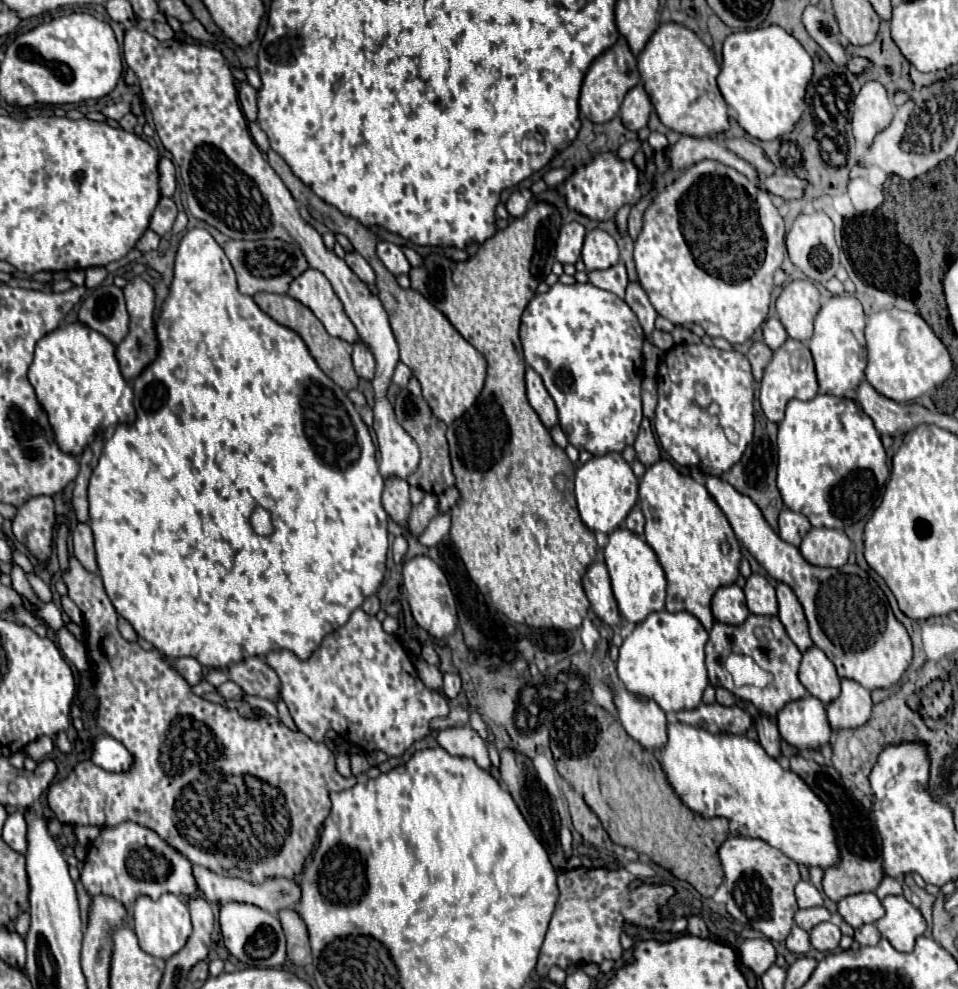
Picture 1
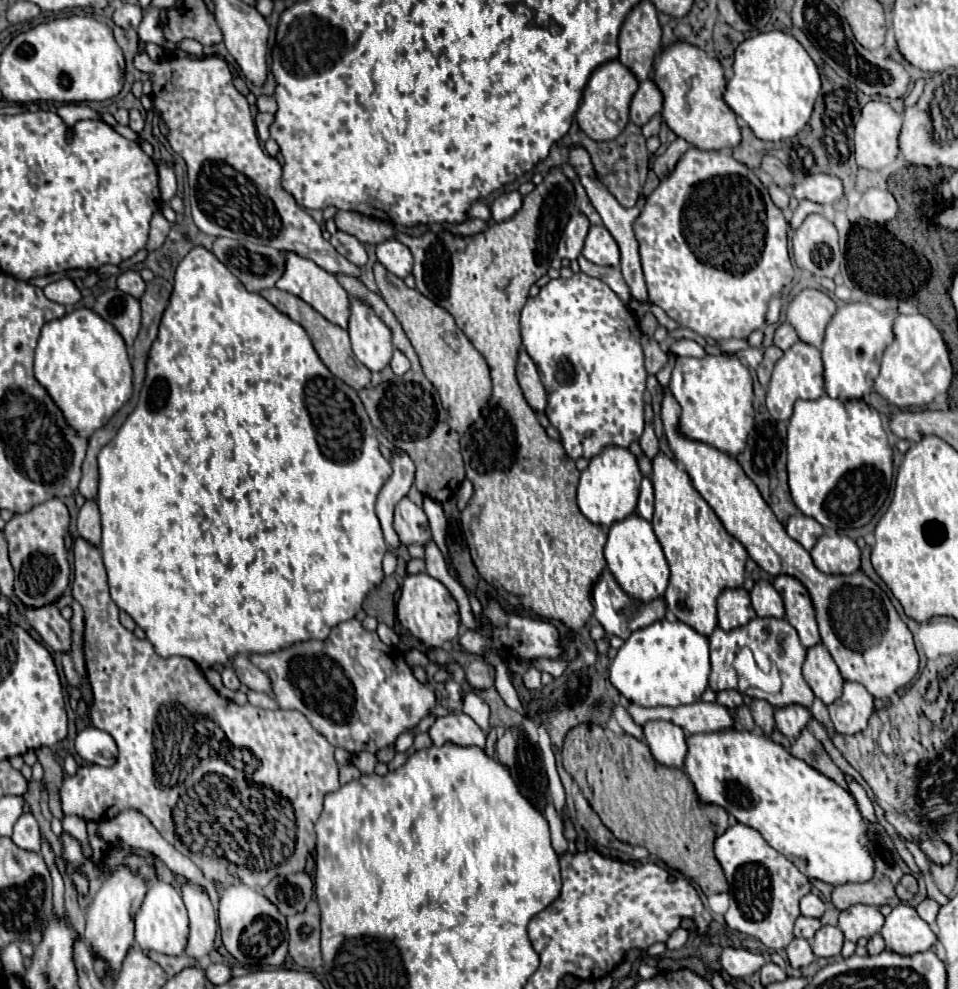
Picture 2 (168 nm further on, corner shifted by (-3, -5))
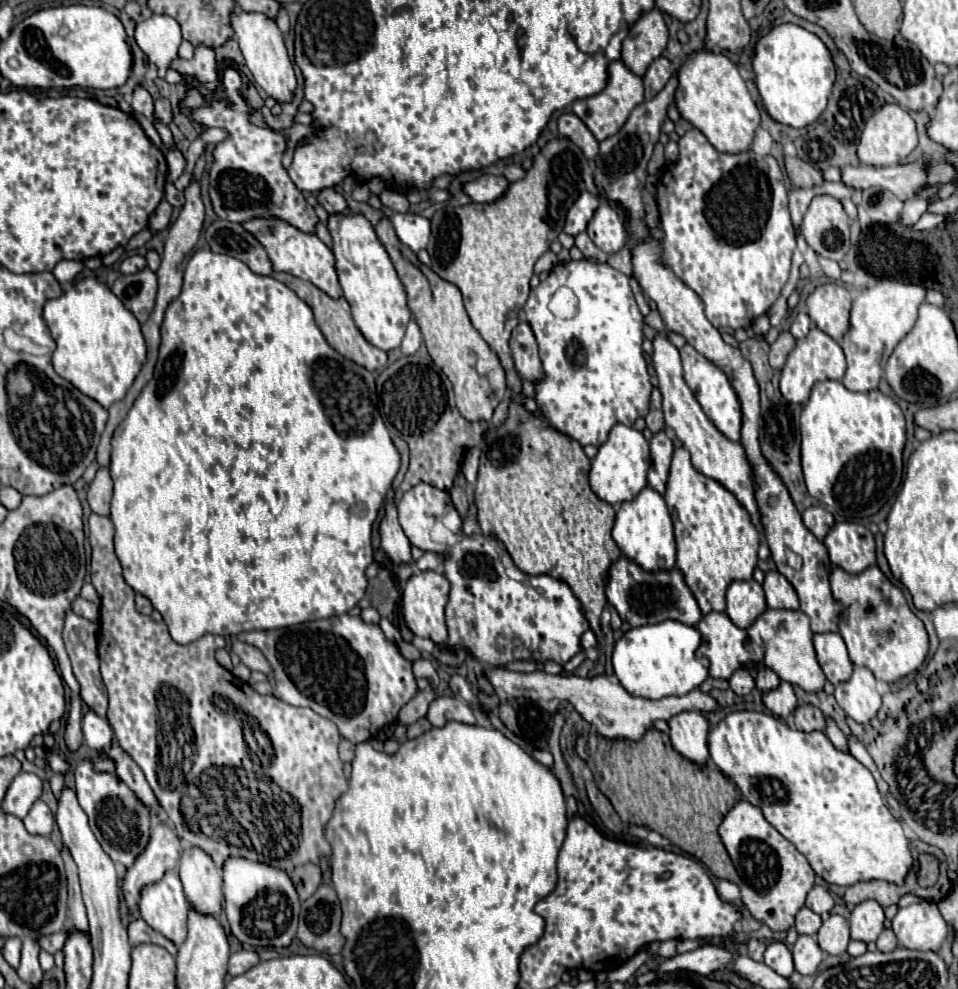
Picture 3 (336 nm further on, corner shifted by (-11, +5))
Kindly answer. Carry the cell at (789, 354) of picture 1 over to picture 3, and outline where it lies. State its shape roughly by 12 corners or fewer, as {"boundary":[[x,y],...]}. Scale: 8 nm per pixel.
{"boundary":[[812,327],[796,341],[780,377],[792,403],[806,403],[816,381],[840,381],[842,347]]}

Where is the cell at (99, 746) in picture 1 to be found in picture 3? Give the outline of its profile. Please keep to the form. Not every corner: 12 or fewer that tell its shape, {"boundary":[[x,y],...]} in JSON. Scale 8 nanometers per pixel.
{"boundary":[[88,711],[82,719],[84,743],[108,751],[114,731],[110,723]]}

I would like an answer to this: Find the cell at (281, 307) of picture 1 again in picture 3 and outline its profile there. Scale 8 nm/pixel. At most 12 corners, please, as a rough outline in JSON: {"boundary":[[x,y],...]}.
{"boundary":[[272,273],[310,305],[322,335],[340,355],[376,371],[386,351],[370,345],[344,297],[310,281]]}

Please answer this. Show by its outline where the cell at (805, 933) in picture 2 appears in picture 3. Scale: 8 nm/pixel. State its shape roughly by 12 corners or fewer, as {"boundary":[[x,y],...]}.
{"boundary":[[802,907],[796,915],[800,935],[816,935],[820,915]]}

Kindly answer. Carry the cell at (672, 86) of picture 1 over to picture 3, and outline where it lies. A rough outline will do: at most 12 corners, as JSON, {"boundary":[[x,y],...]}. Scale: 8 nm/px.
{"boundary":[[698,51],[676,107],[720,153],[750,151],[758,107],[736,65]]}

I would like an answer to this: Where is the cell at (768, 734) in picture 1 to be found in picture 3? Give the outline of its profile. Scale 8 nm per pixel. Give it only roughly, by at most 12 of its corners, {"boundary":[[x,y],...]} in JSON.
{"boundary":[[760,667],[756,687],[770,691],[778,687],[780,679],[770,667]]}

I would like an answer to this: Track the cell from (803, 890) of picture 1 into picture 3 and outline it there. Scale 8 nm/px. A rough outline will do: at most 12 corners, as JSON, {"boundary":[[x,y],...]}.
{"boundary":[[814,885],[806,907],[818,915],[828,915],[834,907],[826,887]]}

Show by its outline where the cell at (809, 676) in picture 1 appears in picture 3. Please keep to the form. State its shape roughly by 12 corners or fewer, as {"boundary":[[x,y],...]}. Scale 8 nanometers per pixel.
{"boundary":[[816,633],[814,649],[830,683],[852,675],[840,633]]}

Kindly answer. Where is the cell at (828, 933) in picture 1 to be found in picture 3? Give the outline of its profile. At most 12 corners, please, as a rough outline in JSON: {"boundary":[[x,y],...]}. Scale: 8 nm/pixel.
{"boundary":[[830,913],[818,929],[818,945],[828,955],[846,953],[848,921]]}

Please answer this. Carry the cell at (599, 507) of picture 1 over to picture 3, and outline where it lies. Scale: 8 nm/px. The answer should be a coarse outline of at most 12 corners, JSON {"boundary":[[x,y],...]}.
{"boundary":[[616,423],[592,459],[590,487],[610,505],[646,485],[648,441]]}

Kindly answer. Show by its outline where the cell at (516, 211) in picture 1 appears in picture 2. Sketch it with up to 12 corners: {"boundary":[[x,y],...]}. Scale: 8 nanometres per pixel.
{"boundary":[[518,191],[500,195],[492,203],[492,219],[508,221],[520,211]]}

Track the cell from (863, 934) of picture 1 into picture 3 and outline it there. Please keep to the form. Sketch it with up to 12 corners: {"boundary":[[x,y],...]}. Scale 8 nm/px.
{"boundary":[[884,929],[876,947],[882,953],[898,947],[894,931]]}

